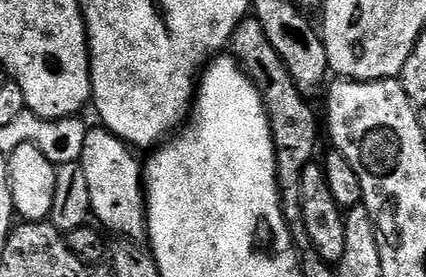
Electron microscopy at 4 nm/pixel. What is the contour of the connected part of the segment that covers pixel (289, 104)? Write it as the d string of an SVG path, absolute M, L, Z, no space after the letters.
M245 18L237 22L230 41L231 55L236 57L241 68L256 85L264 100L264 109L268 112L268 121L272 127L272 141L276 147L276 178L280 182L280 204L284 207L284 217L291 226L292 239L297 245L308 244L308 235L302 224L302 202L300 201L300 179L302 170L313 163L316 152L316 135L322 128L316 125L316 112L308 105L309 97L298 90L290 70L278 58L266 30L255 18Z

